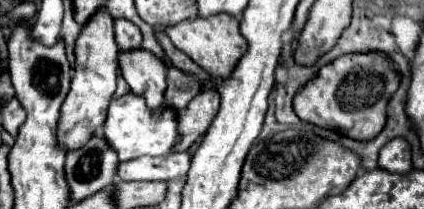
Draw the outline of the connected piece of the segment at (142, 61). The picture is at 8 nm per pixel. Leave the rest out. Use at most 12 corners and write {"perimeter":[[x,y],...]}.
{"perimeter":[[143,49],[121,51],[119,69],[151,111],[165,107],[167,65]]}

